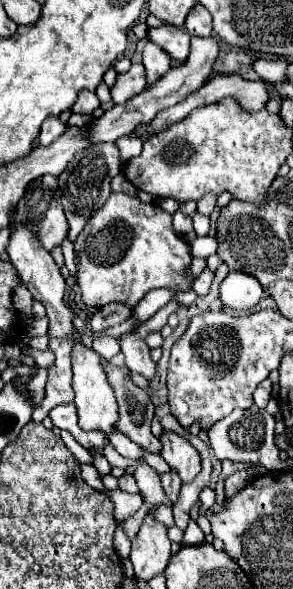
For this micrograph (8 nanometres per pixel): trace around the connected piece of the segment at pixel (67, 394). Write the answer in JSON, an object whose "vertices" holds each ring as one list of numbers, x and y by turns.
{"vertices":[[50,340,48,350,54,352,54,362,48,366,48,382,46,382,46,398,40,402,40,406,34,410,32,418,36,422,42,422,52,406,58,404,70,404,74,402,74,390,72,390,72,366,70,366,70,350,66,340]]}

